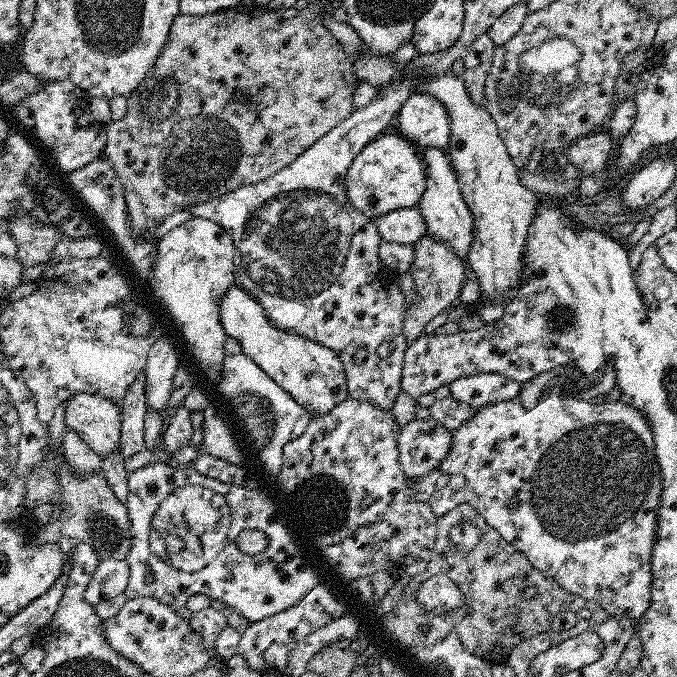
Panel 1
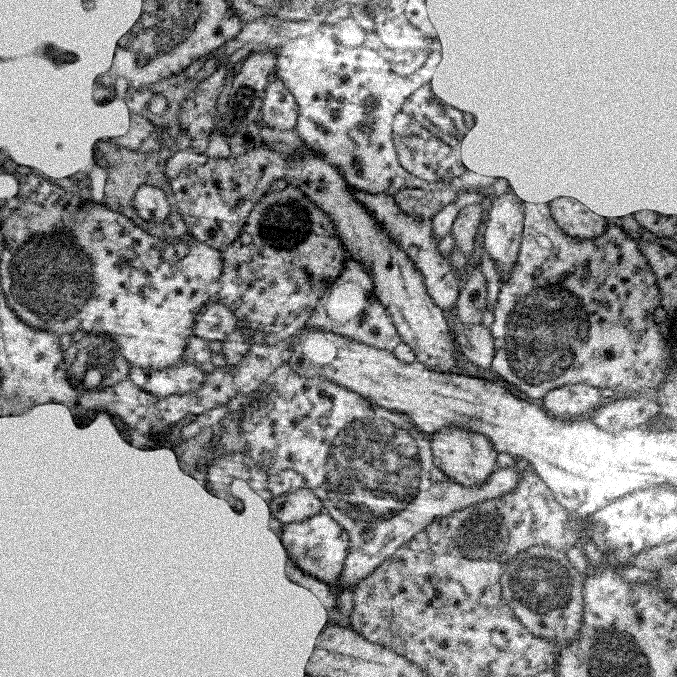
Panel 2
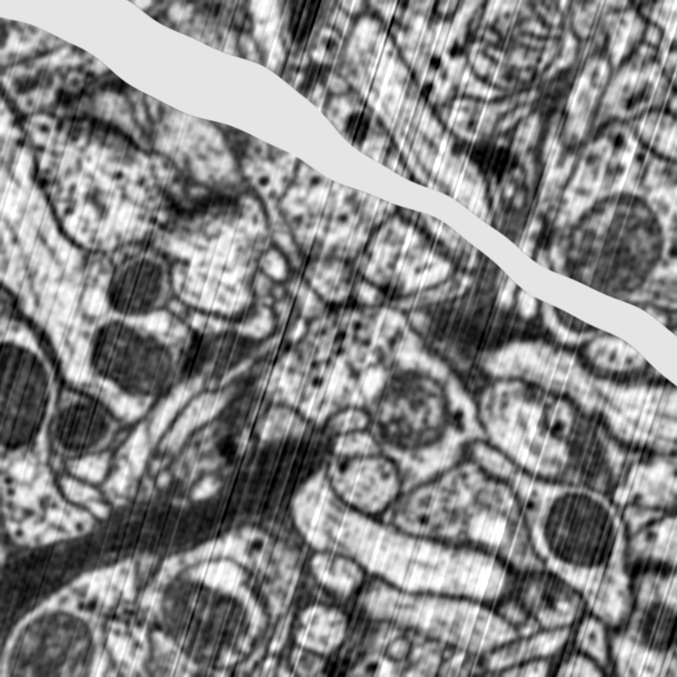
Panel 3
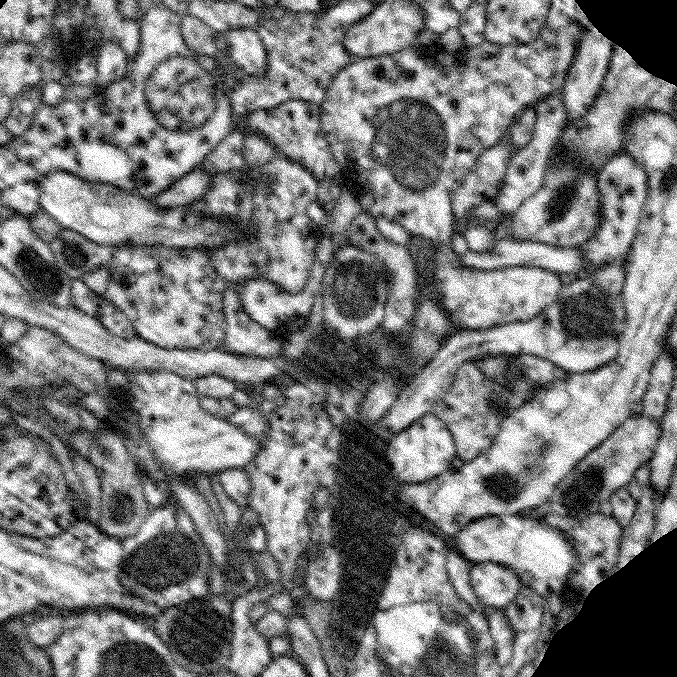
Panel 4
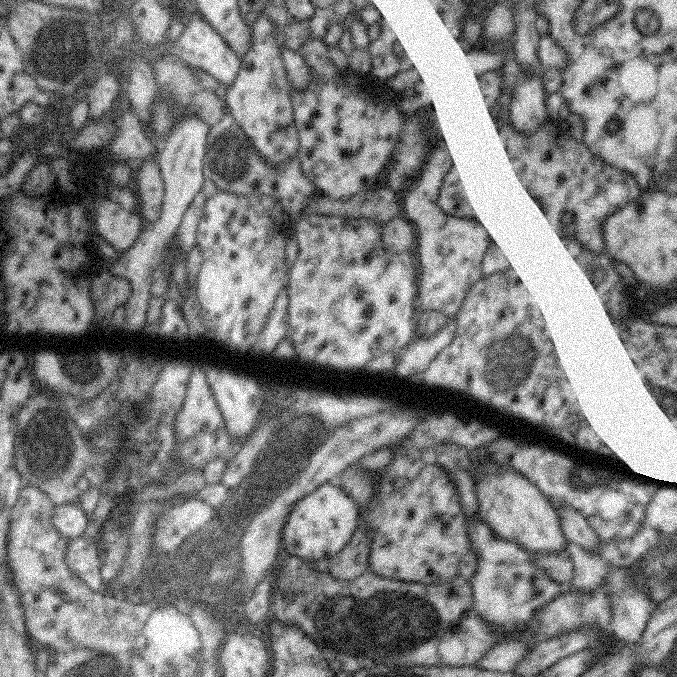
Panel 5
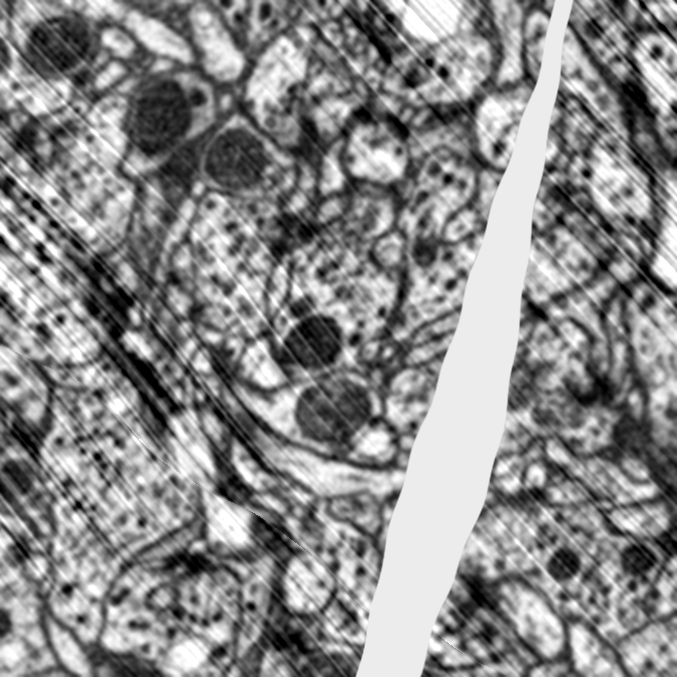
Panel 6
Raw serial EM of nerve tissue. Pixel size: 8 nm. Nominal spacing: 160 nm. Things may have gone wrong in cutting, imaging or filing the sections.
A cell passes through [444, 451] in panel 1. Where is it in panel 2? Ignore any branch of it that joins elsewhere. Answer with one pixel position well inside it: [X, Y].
[214, 322]

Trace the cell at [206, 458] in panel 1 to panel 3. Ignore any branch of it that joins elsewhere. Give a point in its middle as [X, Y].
[473, 122]

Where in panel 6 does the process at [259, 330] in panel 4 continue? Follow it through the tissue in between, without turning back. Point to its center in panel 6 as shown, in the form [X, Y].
[277, 290]

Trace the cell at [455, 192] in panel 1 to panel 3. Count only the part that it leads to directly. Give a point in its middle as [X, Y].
[415, 565]

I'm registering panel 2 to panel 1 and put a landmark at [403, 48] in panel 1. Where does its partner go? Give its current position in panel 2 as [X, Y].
[328, 672]

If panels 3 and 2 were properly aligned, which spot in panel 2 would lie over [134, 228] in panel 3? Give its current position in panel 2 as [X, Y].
[83, 296]

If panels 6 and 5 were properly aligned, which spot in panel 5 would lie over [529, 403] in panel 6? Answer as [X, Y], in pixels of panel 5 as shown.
[484, 379]

